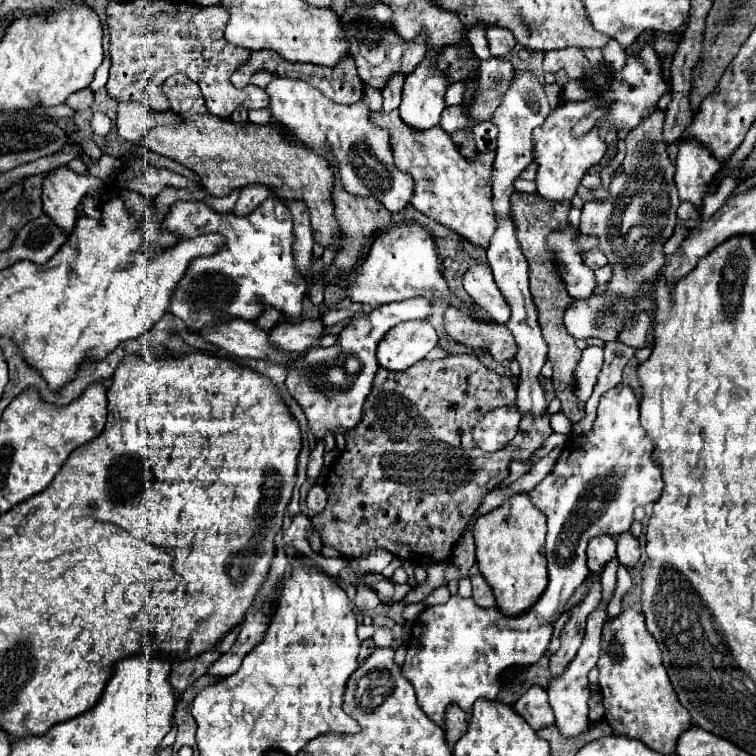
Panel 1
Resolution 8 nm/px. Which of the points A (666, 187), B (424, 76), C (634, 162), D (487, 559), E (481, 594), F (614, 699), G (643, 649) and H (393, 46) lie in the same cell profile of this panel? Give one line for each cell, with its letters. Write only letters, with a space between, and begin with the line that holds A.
A C
B
D
E
F G
H

